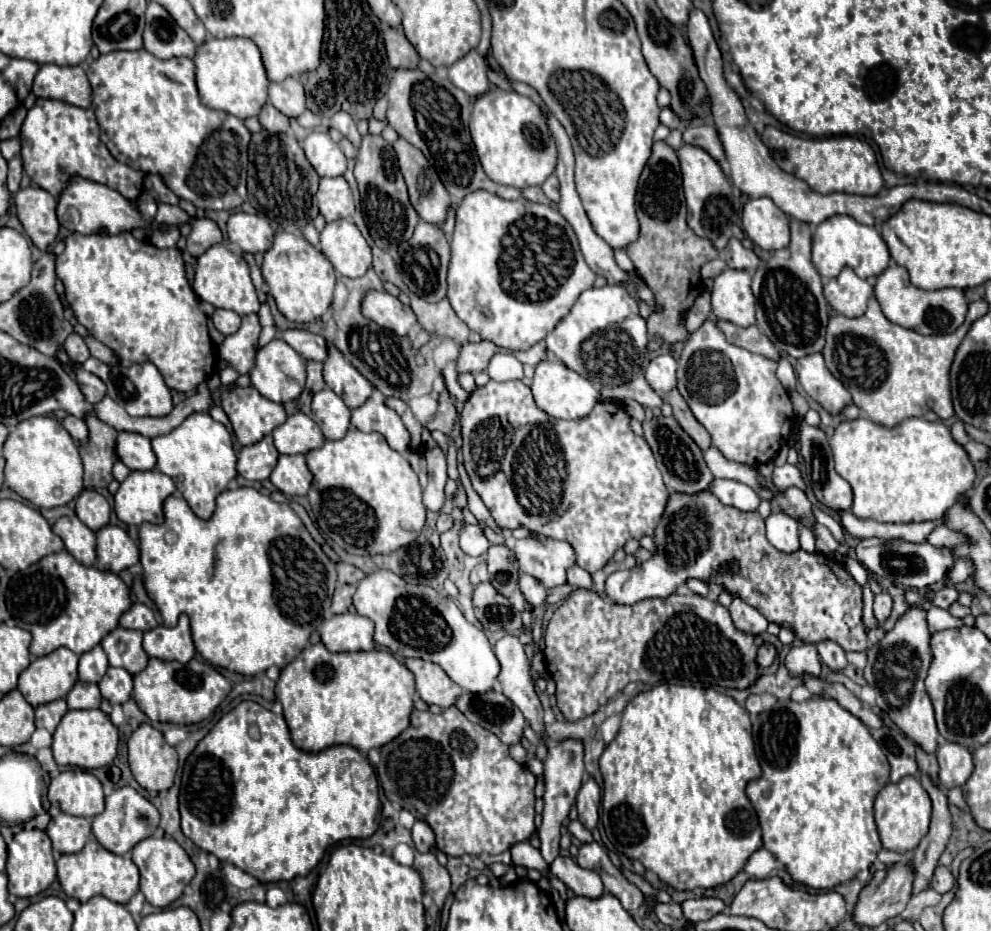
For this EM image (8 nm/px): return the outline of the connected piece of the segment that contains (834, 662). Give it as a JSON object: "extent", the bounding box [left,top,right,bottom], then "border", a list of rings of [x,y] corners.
{"extent":[816,641,848,671],"border":[[[820,641],[816,645],[816,649],[818,649],[818,655],[820,655],[822,663],[826,663],[832,671],[842,671],[848,665],[846,653],[844,653],[844,649],[838,643],[834,643],[834,641]]]}

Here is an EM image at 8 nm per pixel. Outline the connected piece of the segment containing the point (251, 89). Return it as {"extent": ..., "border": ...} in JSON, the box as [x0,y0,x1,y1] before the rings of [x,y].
{"extent":[196,37,268,119],"border":[[[208,37],[196,47],[196,87],[200,101],[210,109],[220,109],[240,119],[256,117],[268,99],[268,77],[256,43],[246,37]]]}

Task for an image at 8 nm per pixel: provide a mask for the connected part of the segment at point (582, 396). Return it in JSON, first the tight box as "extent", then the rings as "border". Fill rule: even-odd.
{"extent":[532,361,600,419],"border":[[[540,361],[536,365],[532,395],[534,395],[536,405],[544,413],[548,413],[550,417],[558,417],[558,419],[582,419],[600,401],[600,391],[588,379],[584,379],[576,371],[572,371],[560,363],[554,363],[554,361]]]}

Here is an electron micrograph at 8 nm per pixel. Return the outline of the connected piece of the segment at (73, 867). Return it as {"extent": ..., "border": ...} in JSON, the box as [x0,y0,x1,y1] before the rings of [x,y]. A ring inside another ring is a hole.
{"extent":[56,839,140,903],"border":[[[96,839],[88,841],[80,853],[62,855],[56,861],[56,869],[58,869],[58,881],[64,889],[64,893],[68,897],[78,899],[80,903],[88,901],[94,895],[102,895],[116,903],[128,903],[130,897],[138,891],[140,875],[138,875],[138,867],[132,863],[132,859],[106,851]]]}

